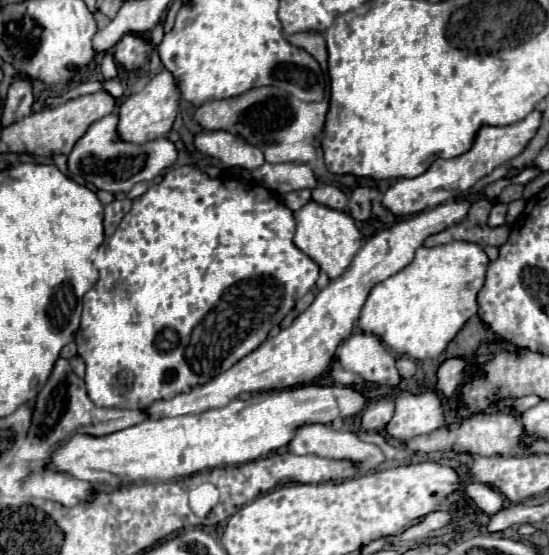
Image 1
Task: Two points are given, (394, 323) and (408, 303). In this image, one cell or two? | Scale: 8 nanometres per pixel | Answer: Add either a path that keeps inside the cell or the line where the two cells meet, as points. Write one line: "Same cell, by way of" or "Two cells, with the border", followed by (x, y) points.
Same cell, by way of (408, 313)

